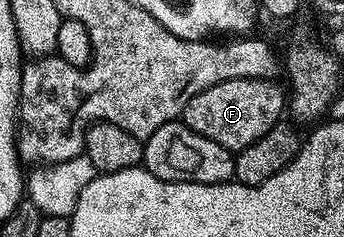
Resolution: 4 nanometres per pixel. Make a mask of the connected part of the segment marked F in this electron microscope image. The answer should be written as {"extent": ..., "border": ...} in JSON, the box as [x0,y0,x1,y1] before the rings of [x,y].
{"extent":[183,78,287,152],"border":[[[258,78],[227,80],[223,84],[215,84],[191,96],[183,115],[184,124],[191,128],[191,132],[199,132],[199,136],[207,136],[207,140],[215,140],[215,144],[228,150],[236,152],[247,148],[282,121],[281,109],[286,109],[287,100],[271,85],[270,81]]]}

